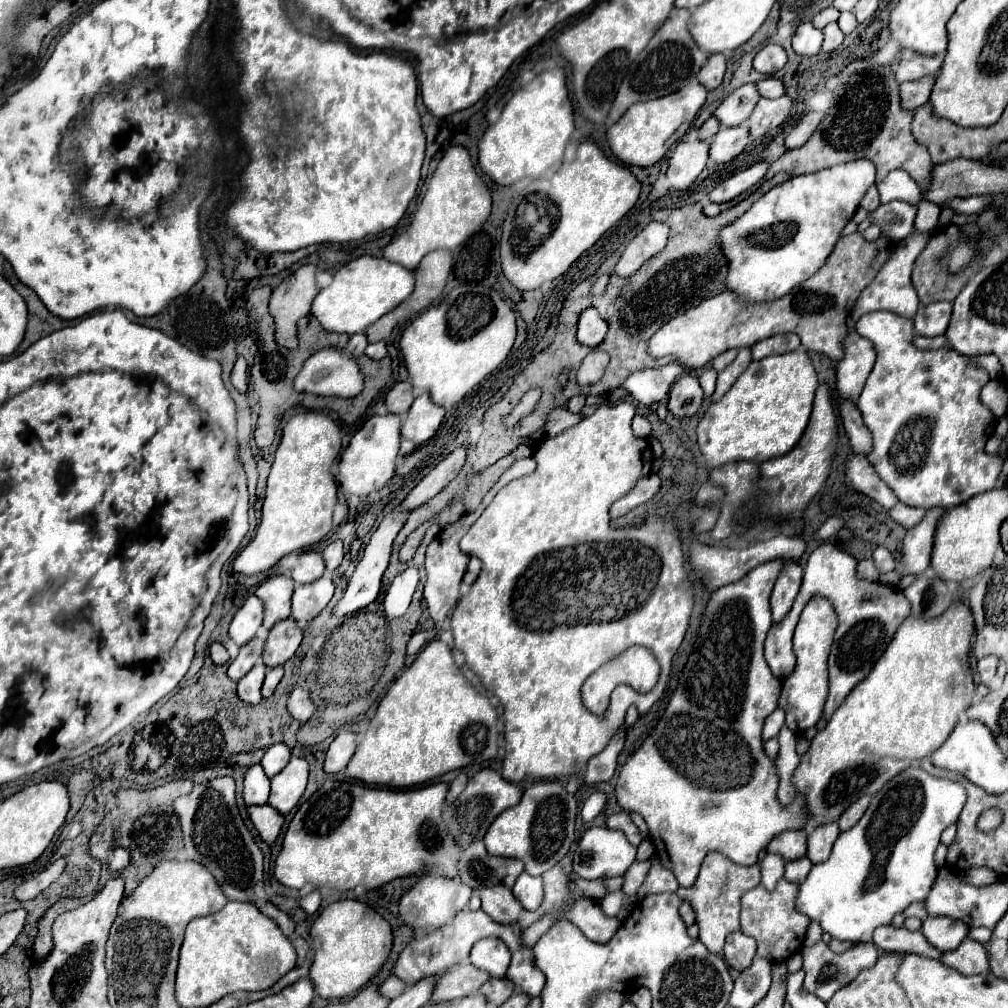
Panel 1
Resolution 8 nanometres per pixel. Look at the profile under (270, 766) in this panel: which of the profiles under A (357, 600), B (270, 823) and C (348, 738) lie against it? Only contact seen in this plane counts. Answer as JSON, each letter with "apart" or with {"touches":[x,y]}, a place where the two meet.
{"A":"apart","B":"apart","C":"apart"}

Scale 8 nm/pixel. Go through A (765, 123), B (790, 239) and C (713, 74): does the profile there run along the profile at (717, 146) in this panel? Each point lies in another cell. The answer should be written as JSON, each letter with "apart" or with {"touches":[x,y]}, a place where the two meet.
{"A":{"touches":[749,132]},"B":"apart","C":"apart"}

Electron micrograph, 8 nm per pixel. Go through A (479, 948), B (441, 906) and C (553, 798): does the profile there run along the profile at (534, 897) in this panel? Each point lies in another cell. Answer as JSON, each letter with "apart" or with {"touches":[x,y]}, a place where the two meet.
{"A":"apart","B":"apart","C":{"touches":[531,874]}}

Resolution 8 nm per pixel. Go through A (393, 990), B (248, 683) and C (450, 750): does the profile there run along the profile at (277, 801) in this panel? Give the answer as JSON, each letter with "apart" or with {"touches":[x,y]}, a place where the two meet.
{"A":"apart","B":"apart","C":"apart"}

